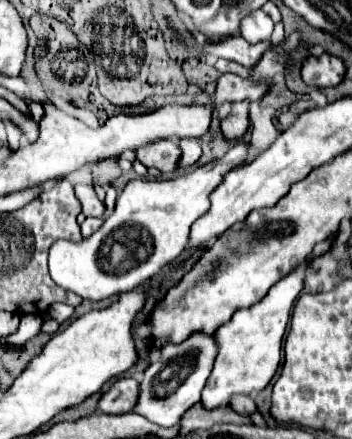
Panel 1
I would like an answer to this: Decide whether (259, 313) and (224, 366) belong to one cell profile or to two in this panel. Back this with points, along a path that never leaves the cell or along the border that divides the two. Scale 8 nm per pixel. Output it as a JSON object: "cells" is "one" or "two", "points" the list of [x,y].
{"cells":"one","points":[[237,338]]}

